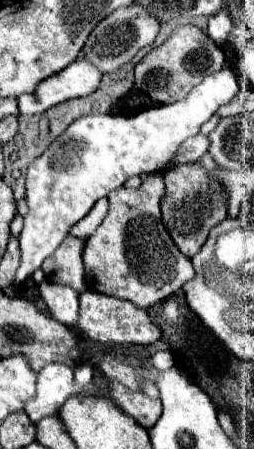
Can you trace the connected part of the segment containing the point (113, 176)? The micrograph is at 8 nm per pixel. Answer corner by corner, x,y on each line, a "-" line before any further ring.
224,67
208,75
192,93
176,103
144,109
136,115
82,115
78,117
34,163
26,173
26,203
28,215
24,229
18,235
22,263
16,271
16,285
28,279
42,261
50,257
66,239
72,225
76,225
100,197
124,185
132,175
164,171
178,147
196,135
220,105
226,105
238,93
238,75

